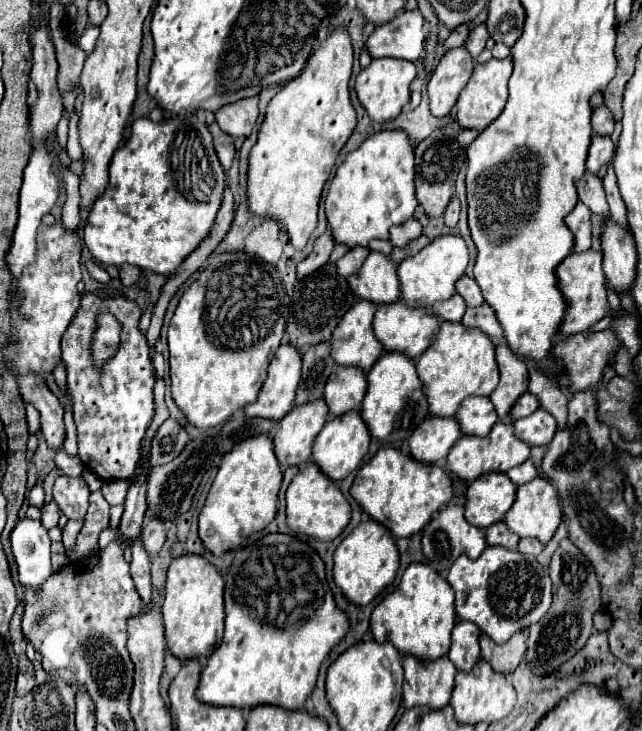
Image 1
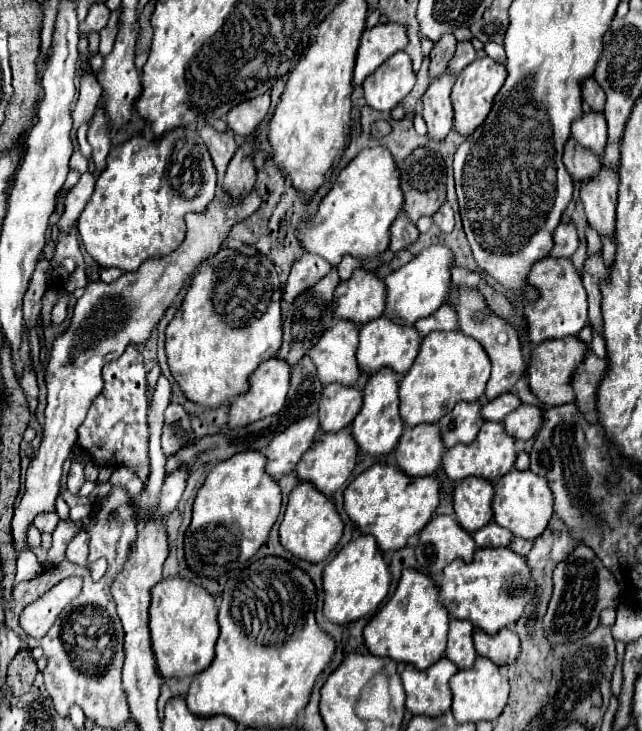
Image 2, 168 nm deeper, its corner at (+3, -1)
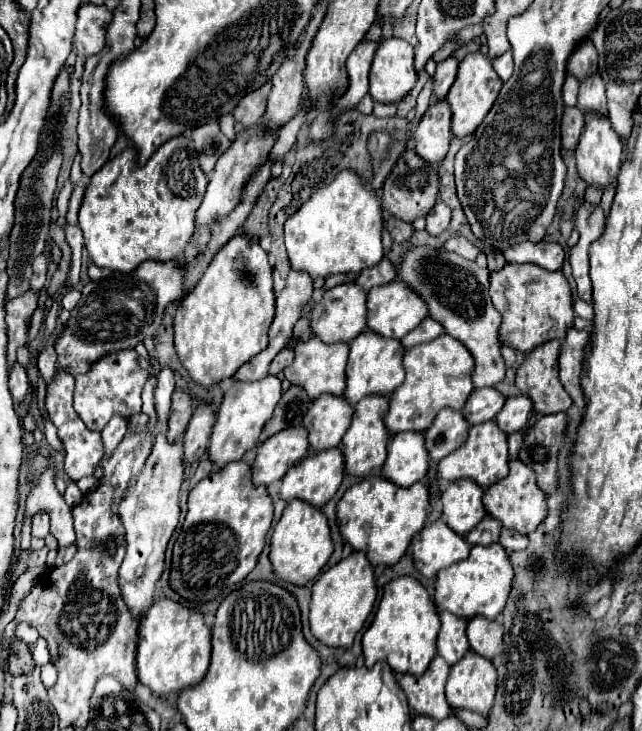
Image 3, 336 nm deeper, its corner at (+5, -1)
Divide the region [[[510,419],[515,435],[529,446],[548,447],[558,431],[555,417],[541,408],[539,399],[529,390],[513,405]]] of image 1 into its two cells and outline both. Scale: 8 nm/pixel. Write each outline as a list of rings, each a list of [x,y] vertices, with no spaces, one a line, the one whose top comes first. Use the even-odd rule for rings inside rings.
[[[529,390],[519,397],[518,402],[513,405],[510,413],[510,419],[527,417],[527,415],[541,408],[539,399],[536,398]]]
[[[543,408],[512,421],[514,433],[529,446],[548,447],[558,431],[558,423],[551,413]]]

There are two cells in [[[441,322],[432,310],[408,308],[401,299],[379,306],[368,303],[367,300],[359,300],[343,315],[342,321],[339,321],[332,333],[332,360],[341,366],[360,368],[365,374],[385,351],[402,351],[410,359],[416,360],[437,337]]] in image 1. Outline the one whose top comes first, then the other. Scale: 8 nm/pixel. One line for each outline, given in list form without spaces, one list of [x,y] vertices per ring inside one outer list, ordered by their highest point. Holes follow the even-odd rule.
[[[400,299],[390,304],[377,306],[374,318],[372,318],[372,332],[375,332],[376,340],[383,344],[385,351],[402,351],[410,359],[416,360],[437,337],[442,320],[436,317],[432,310],[426,308],[408,308]]]
[[[359,300],[343,315],[330,339],[332,360],[336,364],[360,368],[366,374],[384,354],[383,344],[372,332],[372,318],[376,310],[377,304]]]

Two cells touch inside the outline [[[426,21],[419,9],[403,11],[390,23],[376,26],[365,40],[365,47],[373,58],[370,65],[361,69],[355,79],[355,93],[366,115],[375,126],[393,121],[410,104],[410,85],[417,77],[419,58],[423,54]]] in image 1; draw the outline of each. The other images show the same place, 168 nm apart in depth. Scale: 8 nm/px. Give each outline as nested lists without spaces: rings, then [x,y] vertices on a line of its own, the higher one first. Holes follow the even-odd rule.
[[[419,9],[403,11],[390,23],[376,26],[365,40],[372,58],[394,58],[419,63],[423,54],[426,21]]]
[[[373,58],[355,79],[355,93],[366,115],[375,126],[393,121],[410,104],[410,85],[417,77],[420,65],[405,59]]]

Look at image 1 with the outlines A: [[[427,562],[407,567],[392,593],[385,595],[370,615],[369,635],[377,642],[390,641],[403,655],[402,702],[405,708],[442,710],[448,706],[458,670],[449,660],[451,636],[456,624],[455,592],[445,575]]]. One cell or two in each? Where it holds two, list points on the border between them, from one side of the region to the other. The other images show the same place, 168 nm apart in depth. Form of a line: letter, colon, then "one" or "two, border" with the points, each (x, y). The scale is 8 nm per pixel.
A: two, border (403, 655), (413, 654), (419, 659), (433, 659), (443, 654), (447, 655)

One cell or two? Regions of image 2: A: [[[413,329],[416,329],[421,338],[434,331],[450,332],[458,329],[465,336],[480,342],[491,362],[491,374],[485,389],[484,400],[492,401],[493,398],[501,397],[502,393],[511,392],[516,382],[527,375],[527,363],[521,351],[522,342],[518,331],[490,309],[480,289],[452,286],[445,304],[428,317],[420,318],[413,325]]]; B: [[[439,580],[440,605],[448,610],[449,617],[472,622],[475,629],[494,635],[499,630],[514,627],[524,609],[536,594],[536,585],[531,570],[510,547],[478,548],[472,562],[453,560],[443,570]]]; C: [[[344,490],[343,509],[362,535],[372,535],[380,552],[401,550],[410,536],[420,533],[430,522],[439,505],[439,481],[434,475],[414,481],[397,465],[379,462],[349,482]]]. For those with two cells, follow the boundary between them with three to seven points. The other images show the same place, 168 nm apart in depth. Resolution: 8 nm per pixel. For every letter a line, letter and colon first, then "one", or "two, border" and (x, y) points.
A: two, border (445, 303), (448, 303), (456, 314), (457, 328)
B: one
C: one

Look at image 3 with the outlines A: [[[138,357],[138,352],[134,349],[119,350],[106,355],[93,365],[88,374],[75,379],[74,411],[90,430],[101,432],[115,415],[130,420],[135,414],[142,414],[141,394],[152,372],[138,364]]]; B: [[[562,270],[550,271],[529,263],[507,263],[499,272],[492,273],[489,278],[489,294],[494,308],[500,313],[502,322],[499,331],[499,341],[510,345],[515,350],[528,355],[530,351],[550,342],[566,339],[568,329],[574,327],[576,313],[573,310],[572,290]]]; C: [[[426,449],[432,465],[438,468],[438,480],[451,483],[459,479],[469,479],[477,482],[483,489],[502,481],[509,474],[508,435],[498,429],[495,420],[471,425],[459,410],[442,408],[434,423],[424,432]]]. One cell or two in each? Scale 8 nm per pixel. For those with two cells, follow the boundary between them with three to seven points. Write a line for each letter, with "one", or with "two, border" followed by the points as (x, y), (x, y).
A: one
B: one
C: two, border (471, 425), (465, 440), (434, 464)

